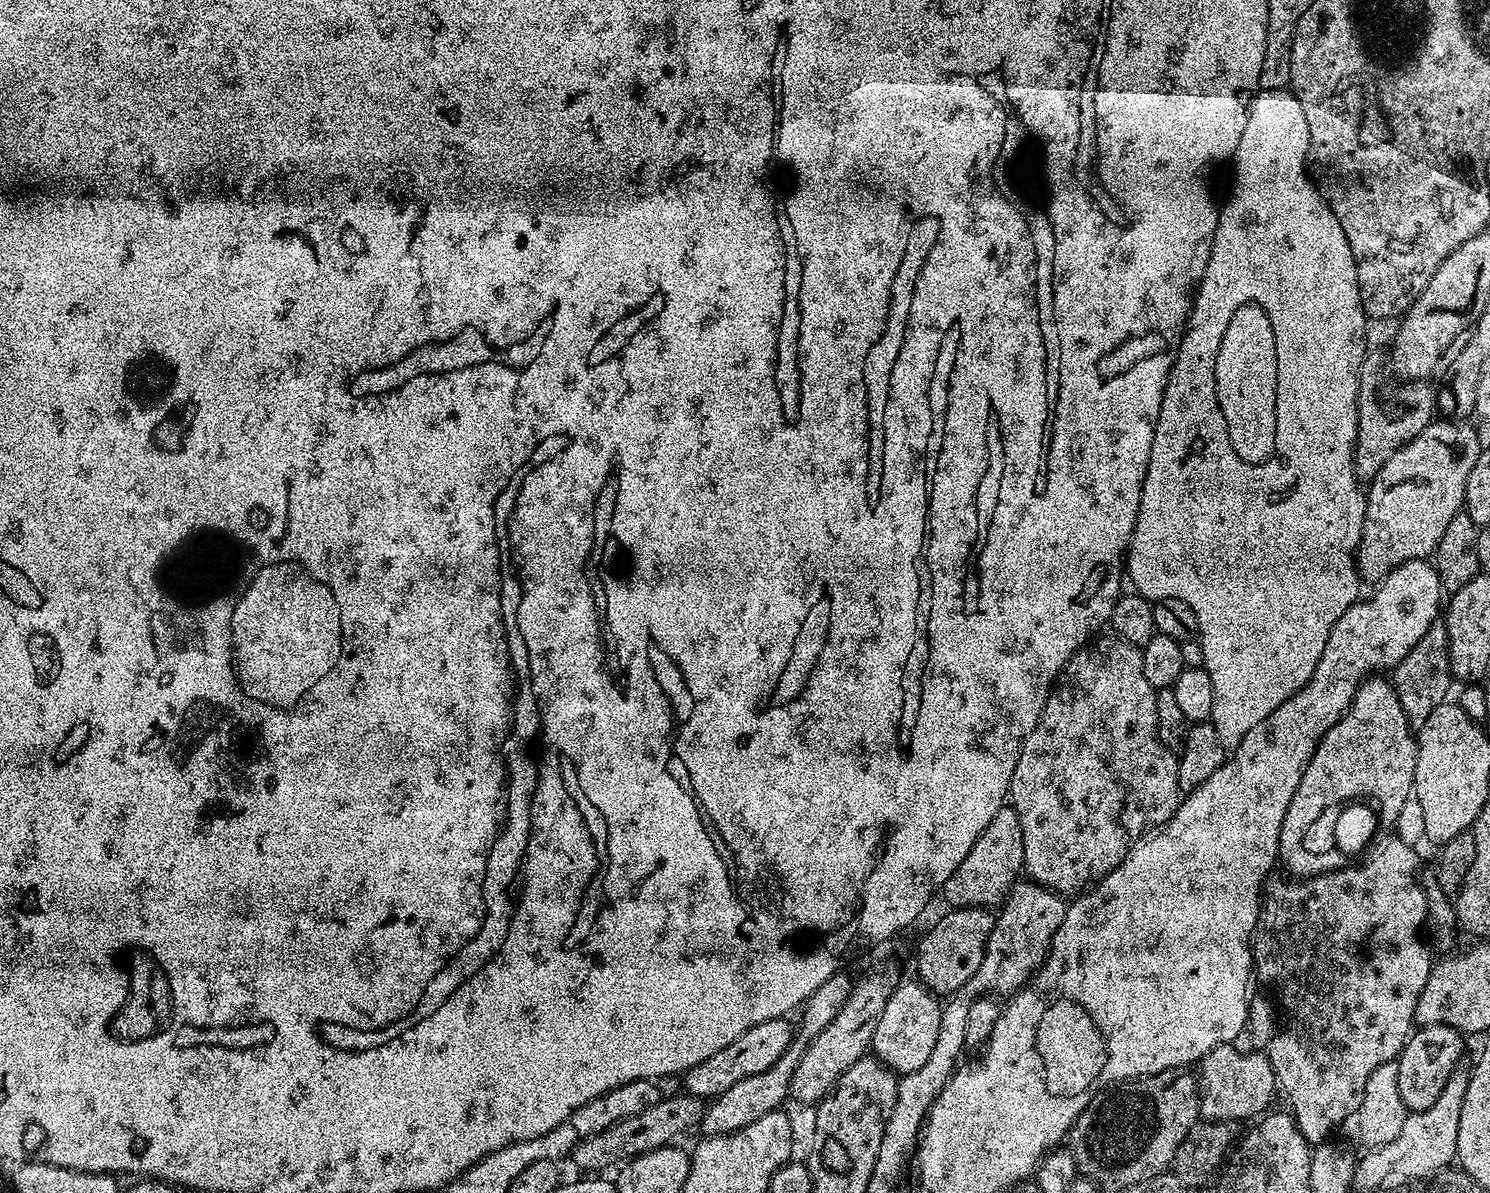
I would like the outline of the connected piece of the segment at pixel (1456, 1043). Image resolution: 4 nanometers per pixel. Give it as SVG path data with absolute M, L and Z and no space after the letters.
M1450 1026L1417 1027L1409 1036L1406 1046L1396 1060L1398 1066L1398 1091L1409 1113L1426 1110L1437 1102L1451 1072L1461 1067L1465 1037Z

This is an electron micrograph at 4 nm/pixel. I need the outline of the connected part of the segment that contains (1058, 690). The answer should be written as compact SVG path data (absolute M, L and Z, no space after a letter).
M1108 634L1105 640L1100 639L1093 639L1068 659L1068 664L1060 673L1052 691L1048 693L1048 701L1034 730L1030 730L1030 734L1020 745L1018 766L1014 766L1014 778L1012 779L1010 804L1016 809L1018 822L1022 826L1024 872L1027 879L1037 884L1043 884L1051 892L1061 894L1069 894L1068 892L1079 894L1093 882L1110 874L1110 870L1114 870L1126 859L1128 851L1136 847L1145 833L1149 830L1159 829L1176 813L1182 799L1178 786L1178 766L1176 765L1178 756L1177 753L1166 750L1166 746L1162 746L1162 742L1158 738L1157 689L1152 688L1150 682L1146 682L1146 674L1142 674L1140 649L1112 634Z

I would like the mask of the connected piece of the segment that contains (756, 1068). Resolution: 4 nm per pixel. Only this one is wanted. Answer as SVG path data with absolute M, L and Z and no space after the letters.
M781 1018L770 1022L758 1022L742 1038L734 1038L730 1046L722 1046L718 1054L710 1054L706 1062L698 1062L690 1071L683 1073L683 1091L690 1096L699 1096L701 1100L708 1102L713 1098L722 1095L724 1092L731 1092L734 1082L742 1082L742 1078L751 1078L753 1074L762 1074L786 1054L786 1050L794 1039L794 1024L791 1019Z

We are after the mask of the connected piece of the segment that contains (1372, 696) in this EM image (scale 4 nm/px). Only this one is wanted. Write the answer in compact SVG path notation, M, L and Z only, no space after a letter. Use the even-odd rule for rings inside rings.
M1365 678L1360 689L1354 694L1352 704L1344 712L1344 717L1331 728L1326 735L1320 739L1306 770L1302 774L1302 782L1298 782L1298 790L1294 790L1294 798L1290 798L1290 806L1286 810L1286 818L1282 818L1282 830L1280 831L1280 855L1278 857L1281 865L1285 864L1289 868L1291 875L1296 878L1307 878L1310 876L1320 876L1324 873L1318 870L1320 862L1308 862L1308 852L1306 852L1306 838L1304 832L1308 826L1316 820L1320 814L1320 808L1332 806L1340 798L1348 798L1352 794L1372 794L1372 798L1362 796L1364 802L1370 802L1366 810L1370 808L1372 816L1364 812L1364 822L1366 830L1370 834L1379 837L1384 832L1388 832L1396 824L1396 819L1404 812L1404 807L1410 804L1410 797L1414 789L1414 770L1416 769L1416 738L1414 729L1408 723L1406 714L1402 710L1402 702L1398 702L1398 694L1392 689L1391 683L1384 678ZM1374 798L1382 804L1380 810L1380 822L1374 818Z

